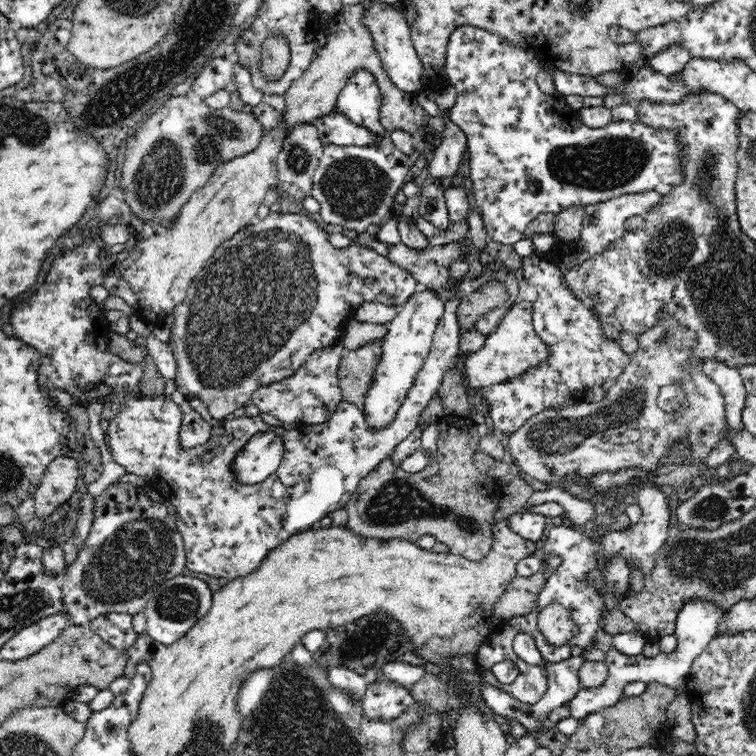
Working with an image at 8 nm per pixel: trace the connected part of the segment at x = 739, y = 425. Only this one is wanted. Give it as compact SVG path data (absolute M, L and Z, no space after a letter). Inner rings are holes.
M704 359L702 371L718 385L725 398L726 426L724 427L728 429L728 433L744 429L741 412L745 405L747 390L743 385L739 367L730 368L718 359Z

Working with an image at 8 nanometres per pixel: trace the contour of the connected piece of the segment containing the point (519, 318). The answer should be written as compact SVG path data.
M520 301L510 308L496 329L487 335L484 346L462 356L460 366L464 372L465 386L474 388L477 393L484 387L506 383L510 379L524 376L544 361L547 361L549 352L547 346L541 344L541 338L533 326L532 301Z

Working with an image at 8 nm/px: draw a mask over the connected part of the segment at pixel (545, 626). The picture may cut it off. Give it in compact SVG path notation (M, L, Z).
M559 602L545 606L536 619L538 630L550 645L560 647L578 634L578 625L570 611Z

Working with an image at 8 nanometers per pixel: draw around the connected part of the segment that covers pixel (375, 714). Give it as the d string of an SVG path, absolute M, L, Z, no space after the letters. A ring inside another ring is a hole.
M378 681L368 686L363 709L372 721L401 717L415 704L411 690L394 681Z

